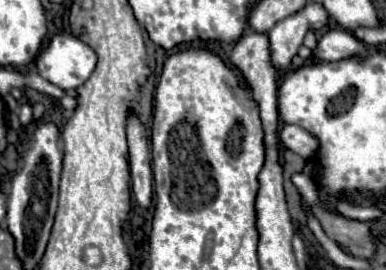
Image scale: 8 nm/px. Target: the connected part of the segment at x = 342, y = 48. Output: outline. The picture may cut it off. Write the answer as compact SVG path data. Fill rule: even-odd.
M341 29L325 33L319 39L317 47L313 49L313 55L323 61L341 61L345 57L353 57L353 53L357 53L357 57L361 57L361 53L367 53L367 49L351 33L341 31Z

